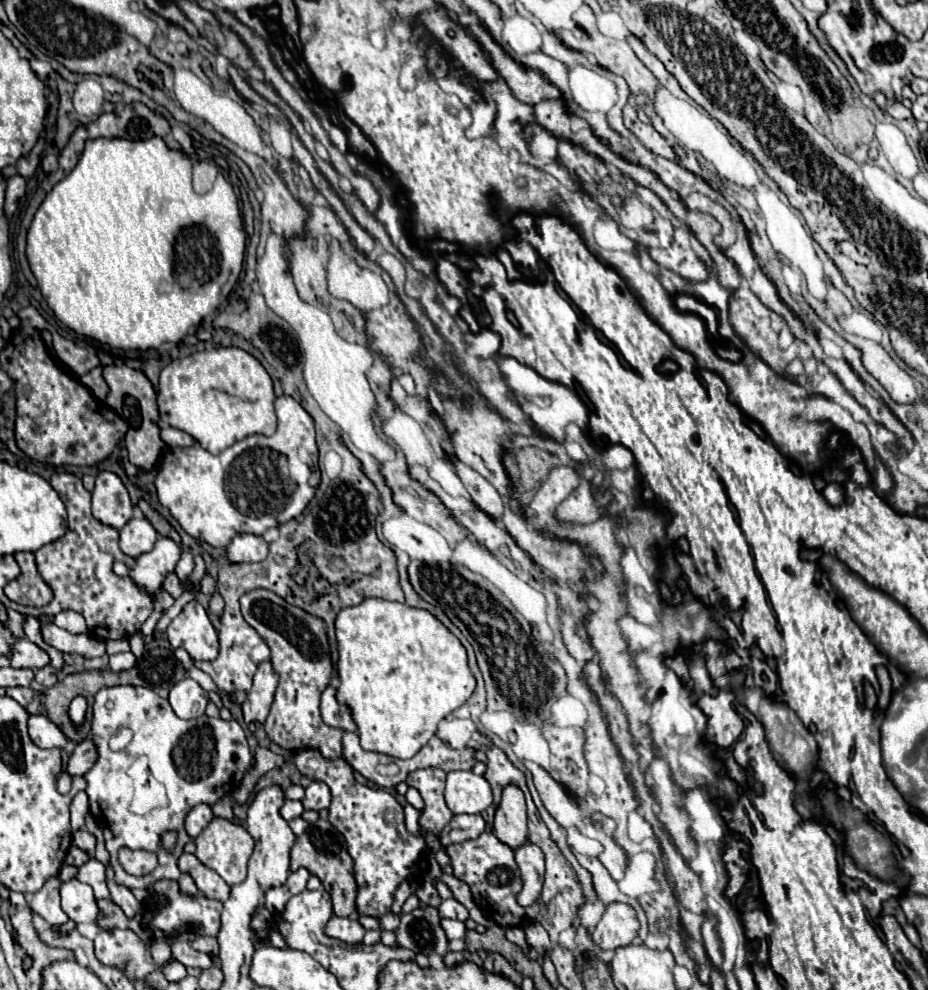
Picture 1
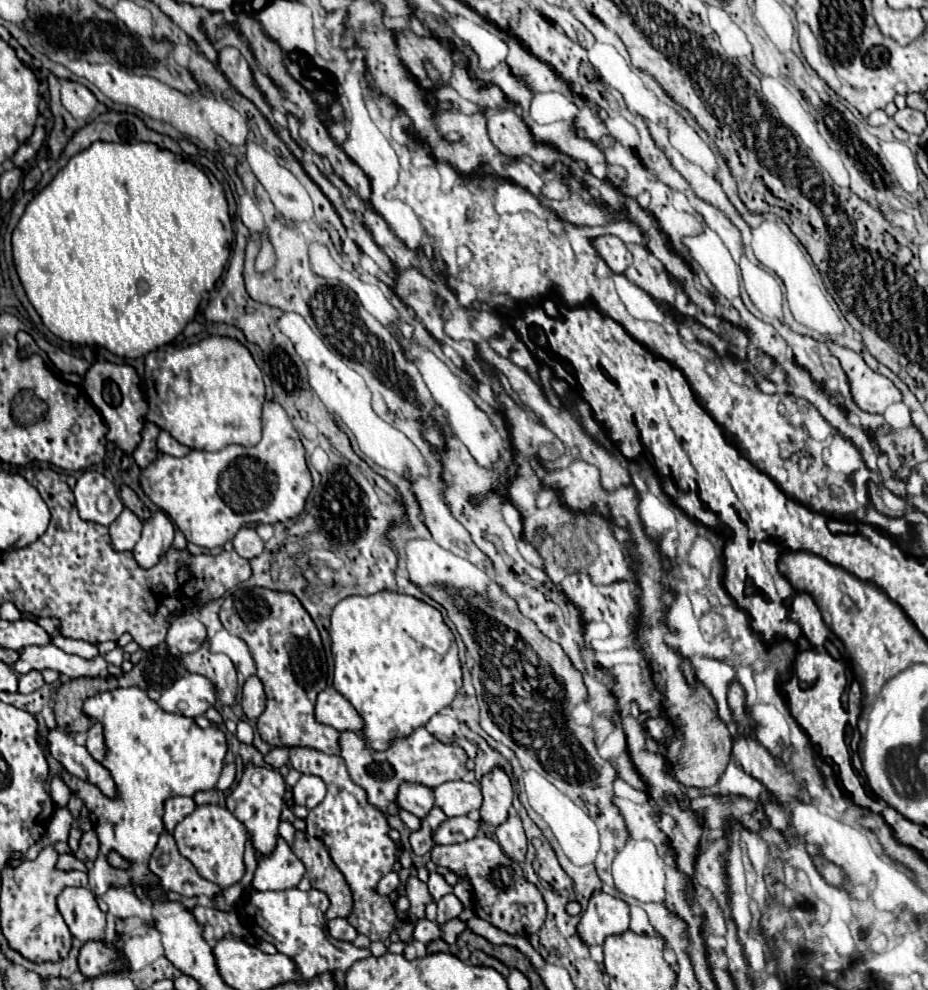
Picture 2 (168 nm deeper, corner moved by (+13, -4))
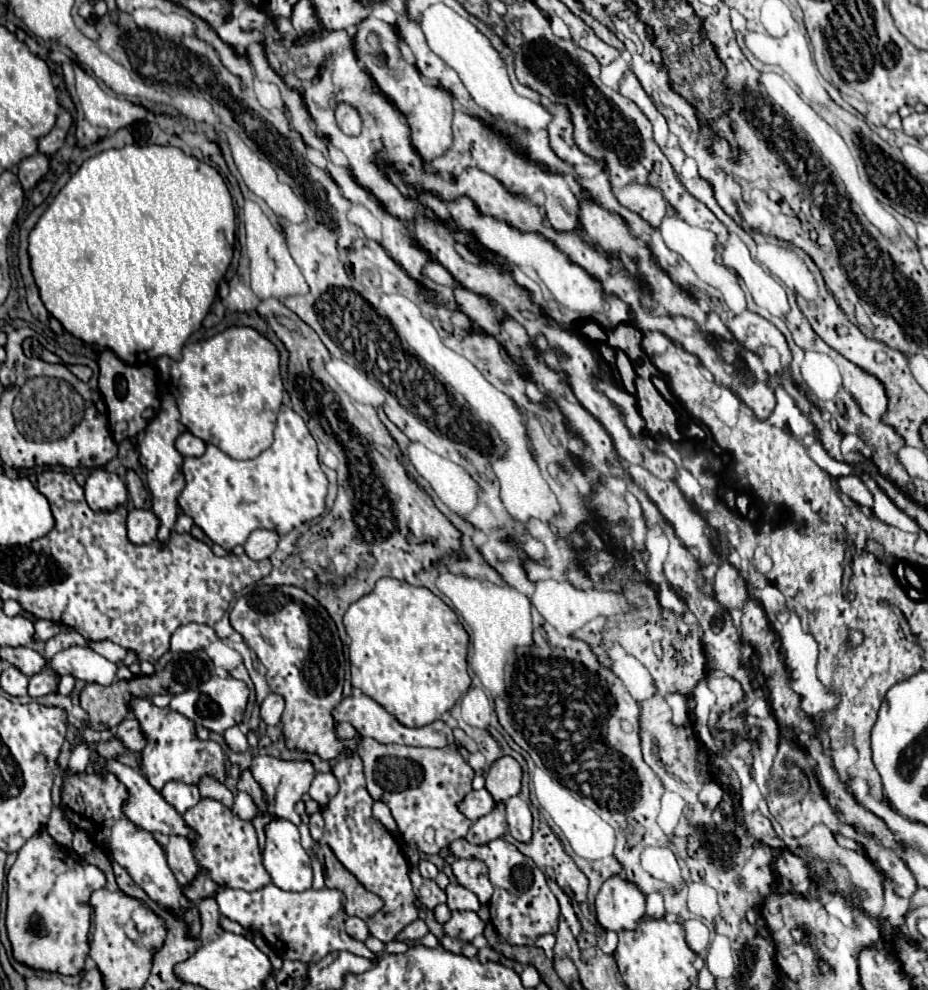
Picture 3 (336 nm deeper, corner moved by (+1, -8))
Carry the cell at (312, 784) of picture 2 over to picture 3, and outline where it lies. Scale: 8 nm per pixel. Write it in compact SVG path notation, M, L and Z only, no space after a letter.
M317 772L313 782L311 782L311 788L309 788L309 796L319 802L321 806L327 804L327 800L331 800L331 796L335 796L337 792L337 780L331 772Z

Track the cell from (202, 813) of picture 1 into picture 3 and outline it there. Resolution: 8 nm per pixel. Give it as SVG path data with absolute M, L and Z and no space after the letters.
M169 780L163 788L161 788L161 796L179 812L185 814L187 808L195 806L199 802L199 790L195 784L185 784L185 782L177 782L177 780Z

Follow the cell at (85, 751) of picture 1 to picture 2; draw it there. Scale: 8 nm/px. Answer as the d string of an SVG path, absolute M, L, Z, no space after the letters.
M93 722L91 728L87 730L87 740L85 740L85 748L89 750L89 754L101 762L105 756L105 748L103 748L103 728L99 722Z

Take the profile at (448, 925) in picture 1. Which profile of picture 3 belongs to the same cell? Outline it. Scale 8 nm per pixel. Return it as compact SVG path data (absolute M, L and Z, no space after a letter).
M415 920L415 922L411 922L409 926L405 926L399 934L397 934L397 938L395 940L401 940L401 942L415 942L415 940L421 940L425 934L429 932L429 928L427 928L427 924L423 922L423 920Z

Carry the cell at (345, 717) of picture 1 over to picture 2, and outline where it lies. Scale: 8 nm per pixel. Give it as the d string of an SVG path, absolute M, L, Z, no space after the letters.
M331 686L319 692L317 704L315 704L315 718L317 722L327 724L337 732L345 732L345 730L361 732L363 728L363 720L359 720L359 714L355 712L355 708L351 708L351 702L345 700Z

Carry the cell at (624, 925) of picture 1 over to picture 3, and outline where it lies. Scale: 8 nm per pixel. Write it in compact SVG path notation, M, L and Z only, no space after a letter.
M611 876L609 880L603 882L599 894L597 894L597 920L605 930L613 930L619 932L623 928L635 928L635 924L639 922L639 916L645 914L645 896L643 892L629 882L623 876Z

